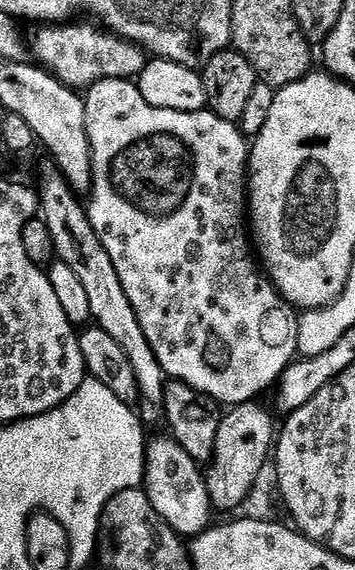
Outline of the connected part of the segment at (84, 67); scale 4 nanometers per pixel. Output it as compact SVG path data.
M69 20L64 24L45 24L31 42L31 50L37 53L36 61L59 79L64 85L81 92L108 78L136 79L147 61L146 51L140 46L117 37L100 25L88 26L81 20Z

